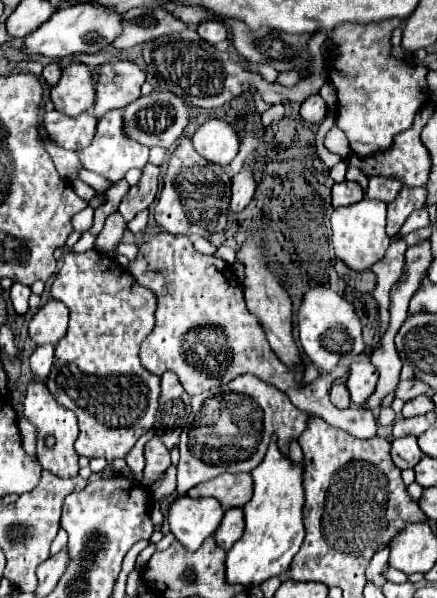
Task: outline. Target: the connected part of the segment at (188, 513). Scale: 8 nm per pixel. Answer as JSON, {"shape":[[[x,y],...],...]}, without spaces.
{"shape":[[[188,495],[178,497],[168,507],[168,525],[174,537],[190,551],[196,551],[206,537],[210,537],[220,525],[224,515],[222,505],[212,499],[192,499]]]}

